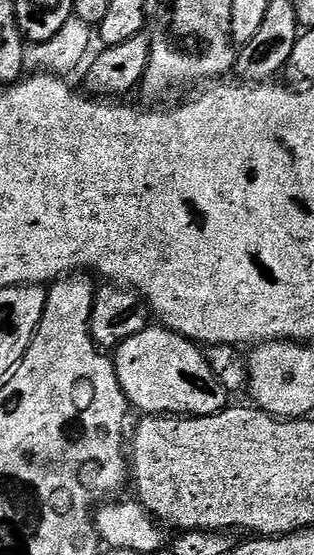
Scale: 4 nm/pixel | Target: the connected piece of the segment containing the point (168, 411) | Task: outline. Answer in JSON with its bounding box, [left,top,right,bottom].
[112,325,228,417]

